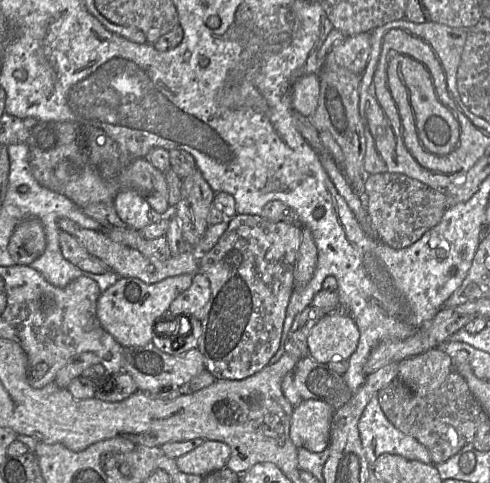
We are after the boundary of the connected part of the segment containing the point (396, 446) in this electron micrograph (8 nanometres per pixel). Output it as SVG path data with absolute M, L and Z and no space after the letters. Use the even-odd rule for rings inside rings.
M377 394L373 395L366 405L358 422L358 430L370 466L384 453L432 464L426 447L415 438L401 432L387 419Z

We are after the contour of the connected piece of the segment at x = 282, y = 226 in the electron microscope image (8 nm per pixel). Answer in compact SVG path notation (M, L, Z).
M237 214L216 245L200 256L199 272L204 274L211 289L210 300L201 320L202 334L198 349L205 359L206 369L216 379L242 380L269 364L277 352L286 316L294 291L293 270L301 243L301 225L271 222L258 215Z

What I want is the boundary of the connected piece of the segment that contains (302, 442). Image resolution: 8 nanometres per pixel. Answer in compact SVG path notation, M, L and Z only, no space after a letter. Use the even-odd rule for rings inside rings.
M317 399L304 401L291 418L290 438L294 445L311 452L322 452L329 446L333 408Z

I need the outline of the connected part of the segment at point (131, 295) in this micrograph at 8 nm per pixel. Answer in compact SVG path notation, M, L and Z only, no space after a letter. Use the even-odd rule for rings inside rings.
M192 274L168 277L154 284L147 284L138 278L119 278L101 293L97 301L97 318L123 347L145 346L152 341L155 324L168 315L171 303L191 286L192 281Z

